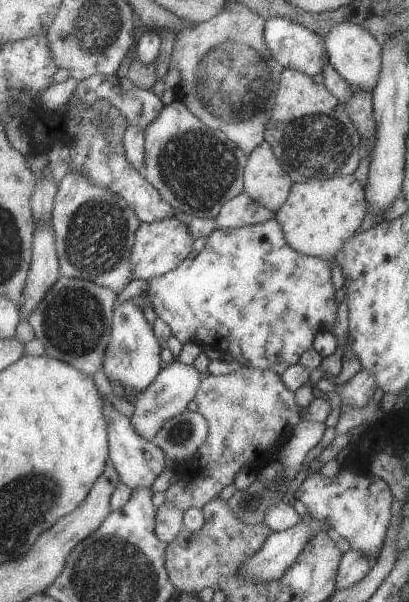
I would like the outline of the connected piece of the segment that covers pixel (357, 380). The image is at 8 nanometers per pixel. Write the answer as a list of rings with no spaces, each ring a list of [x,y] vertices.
[[[362,369],[348,383],[335,385],[332,380],[322,378],[316,385],[320,390],[332,391],[338,394],[342,406],[366,408],[372,399],[376,387],[374,375],[370,375],[368,369]]]

